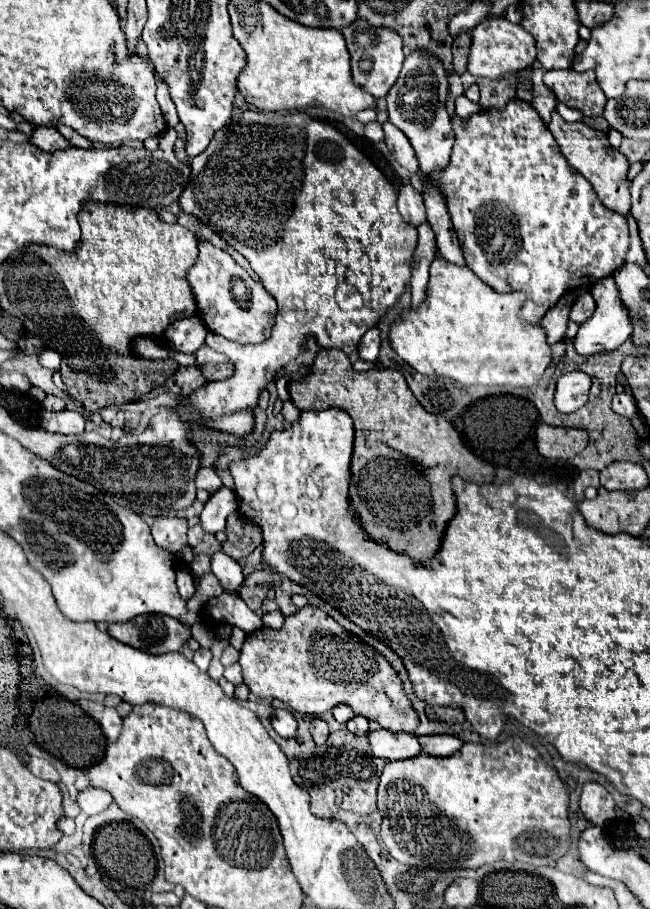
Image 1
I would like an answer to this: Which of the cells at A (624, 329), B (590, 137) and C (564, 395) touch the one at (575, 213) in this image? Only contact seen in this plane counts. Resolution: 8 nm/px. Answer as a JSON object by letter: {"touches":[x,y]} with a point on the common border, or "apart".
{"A":{"touches":[600,279]},"B":{"touches":[582,175]},"C":"apart"}

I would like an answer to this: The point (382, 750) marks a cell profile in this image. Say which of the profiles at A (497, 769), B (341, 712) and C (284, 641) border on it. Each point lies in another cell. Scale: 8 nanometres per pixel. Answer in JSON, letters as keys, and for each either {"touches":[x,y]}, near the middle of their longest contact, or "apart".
{"A":{"touches":[403,758]},"B":"apart","C":{"touches":[395,731]}}

